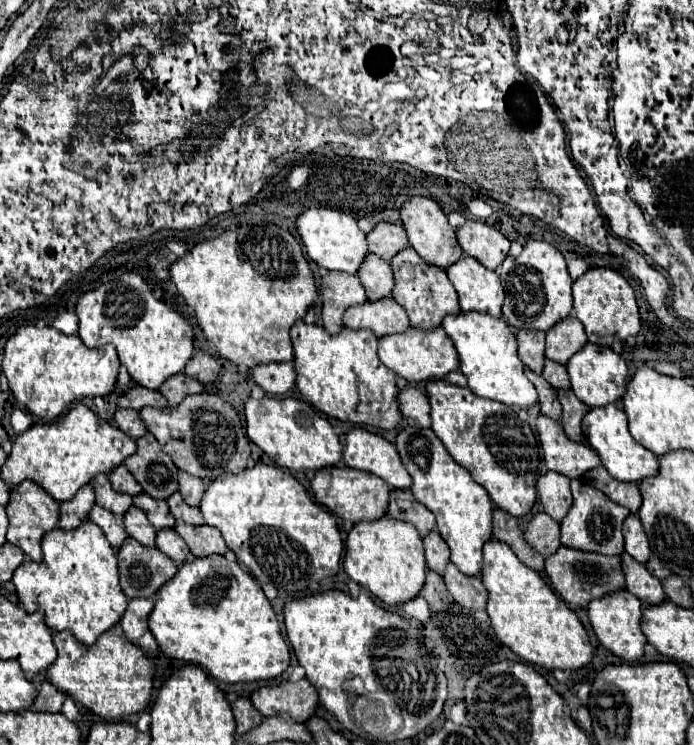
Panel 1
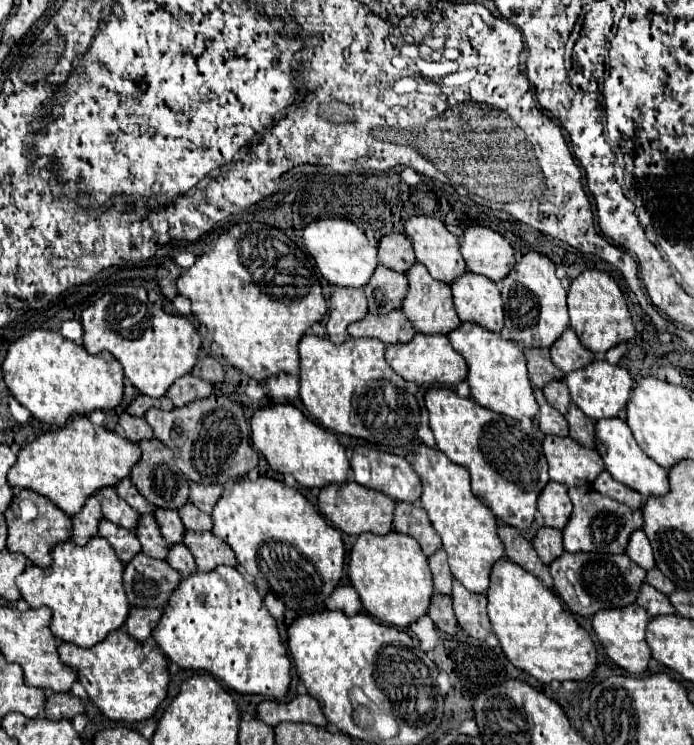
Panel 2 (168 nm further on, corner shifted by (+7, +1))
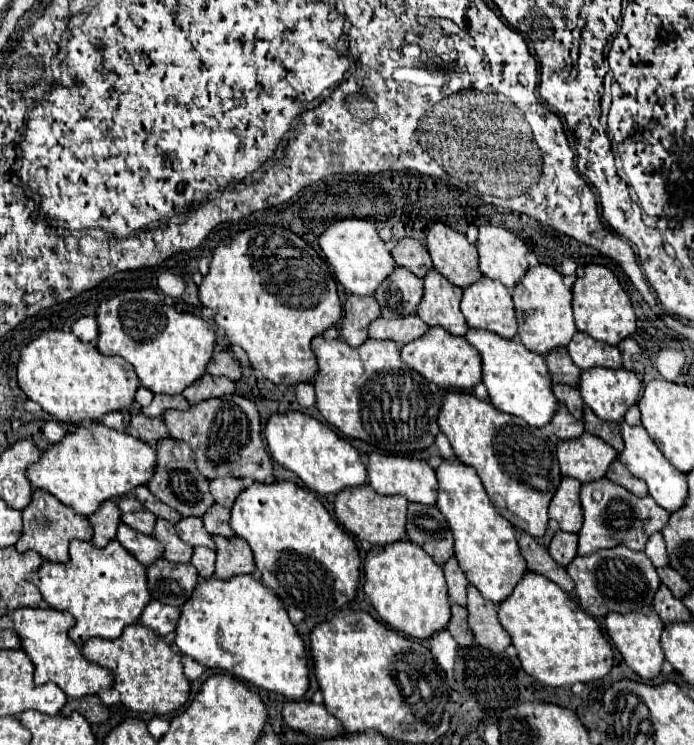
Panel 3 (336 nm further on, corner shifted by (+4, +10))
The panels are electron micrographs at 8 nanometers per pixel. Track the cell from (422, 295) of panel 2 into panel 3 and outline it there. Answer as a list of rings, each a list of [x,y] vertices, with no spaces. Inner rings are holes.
[[[431,270],[423,282],[425,296],[417,308],[417,316],[429,326],[441,326],[455,336],[465,336],[469,326],[459,310],[463,290],[455,288],[437,270]]]

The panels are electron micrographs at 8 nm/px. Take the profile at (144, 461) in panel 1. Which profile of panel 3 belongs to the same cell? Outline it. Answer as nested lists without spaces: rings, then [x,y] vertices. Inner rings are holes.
[[[163,438],[157,442],[157,470],[155,470],[155,476],[151,480],[151,484],[147,484],[147,488],[165,504],[169,504],[173,510],[177,510],[183,518],[187,516],[197,516],[197,518],[203,518],[205,512],[215,504],[211,492],[209,492],[209,480],[197,470],[195,466],[195,456],[193,456],[193,450],[189,444],[183,444],[183,442],[177,442],[173,438]],[[173,446],[181,446],[183,448],[183,454],[187,454],[185,460],[177,462],[173,458]]]

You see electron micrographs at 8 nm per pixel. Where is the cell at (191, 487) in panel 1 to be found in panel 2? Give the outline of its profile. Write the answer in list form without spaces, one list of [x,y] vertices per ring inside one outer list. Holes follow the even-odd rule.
[[[190,483],[190,497],[188,497],[188,501],[194,503],[200,511],[210,513],[212,505],[218,501],[220,493],[222,493],[222,485],[218,485],[218,483],[210,483],[210,485]]]

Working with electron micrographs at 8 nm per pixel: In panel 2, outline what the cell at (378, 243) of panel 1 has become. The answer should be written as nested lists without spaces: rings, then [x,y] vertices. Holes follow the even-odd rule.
[[[402,233],[384,235],[378,241],[378,261],[388,269],[406,273],[408,265],[412,265],[412,261],[416,261],[410,239]]]

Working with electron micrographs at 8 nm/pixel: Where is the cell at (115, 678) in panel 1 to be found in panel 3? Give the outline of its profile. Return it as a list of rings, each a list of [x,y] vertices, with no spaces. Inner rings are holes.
[[[131,624],[123,630],[121,638],[105,640],[91,638],[83,644],[83,654],[91,662],[99,662],[115,676],[115,690],[121,694],[121,702],[135,712],[169,714],[181,708],[191,692],[189,680],[183,674],[181,656],[151,628],[143,624]]]

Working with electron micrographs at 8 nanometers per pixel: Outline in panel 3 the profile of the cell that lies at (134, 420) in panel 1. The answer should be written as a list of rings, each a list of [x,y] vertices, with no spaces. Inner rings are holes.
[[[137,414],[131,418],[131,424],[129,424],[131,432],[137,436],[137,438],[143,438],[147,444],[155,444],[157,440],[161,438],[169,438],[169,430],[165,426],[165,422],[159,418],[149,418],[145,414]]]

